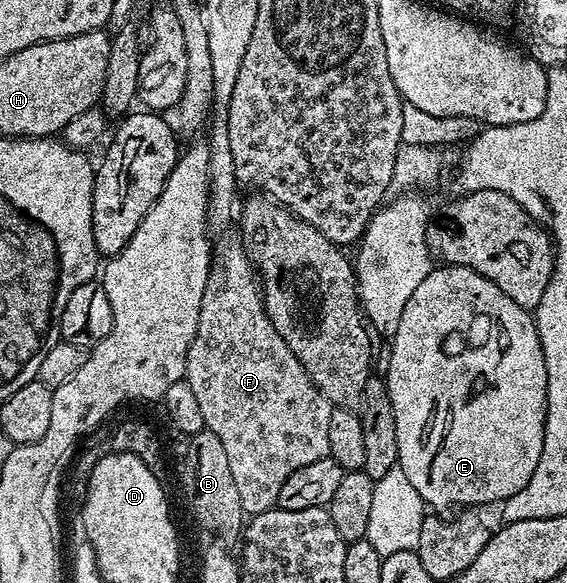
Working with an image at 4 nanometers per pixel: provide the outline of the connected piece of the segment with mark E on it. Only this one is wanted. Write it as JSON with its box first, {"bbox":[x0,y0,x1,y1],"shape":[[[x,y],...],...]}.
{"bbox":[386,265,548,512],"shape":[[[437,265],[418,284],[418,288],[406,300],[406,308],[402,308],[402,321],[398,323],[398,332],[390,340],[392,355],[388,358],[388,374],[386,381],[390,392],[390,404],[394,408],[394,428],[398,432],[399,466],[402,472],[414,484],[418,496],[422,496],[425,507],[436,512],[448,512],[451,506],[456,508],[476,508],[487,502],[503,503],[505,498],[514,496],[522,488],[526,488],[526,480],[534,476],[534,468],[538,468],[538,456],[542,456],[544,443],[544,417],[548,411],[548,377],[546,376],[546,360],[542,352],[540,337],[536,331],[536,319],[529,311],[524,310],[498,284],[490,284],[486,276],[461,266]]]}

